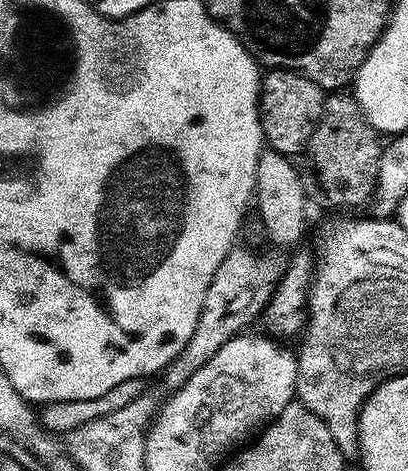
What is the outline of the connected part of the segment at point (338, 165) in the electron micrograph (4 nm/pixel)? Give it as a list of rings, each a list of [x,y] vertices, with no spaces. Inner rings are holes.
[[[331,93],[324,98],[323,115],[307,142],[305,156],[311,162],[319,191],[335,207],[359,207],[370,202],[378,179],[383,145],[380,134],[365,117],[354,94]]]

